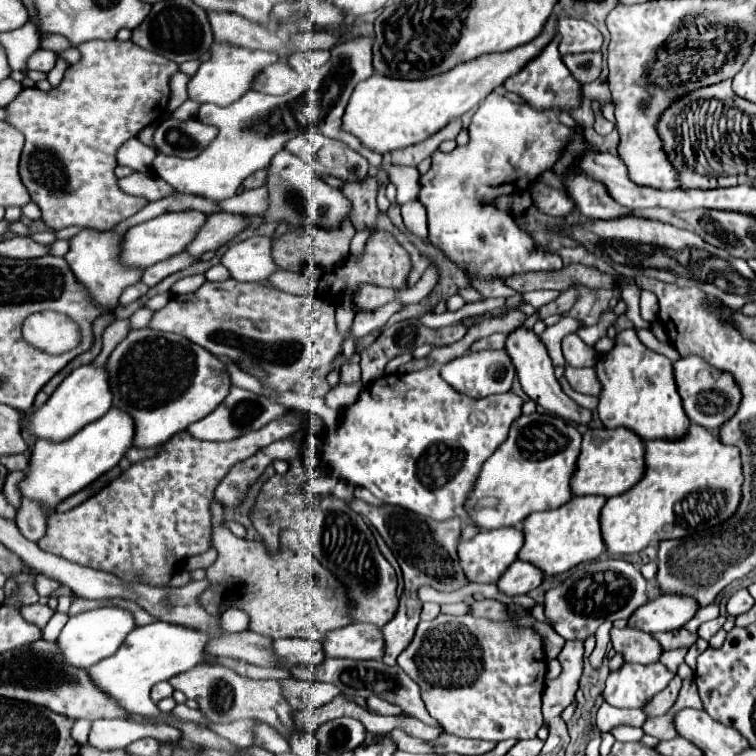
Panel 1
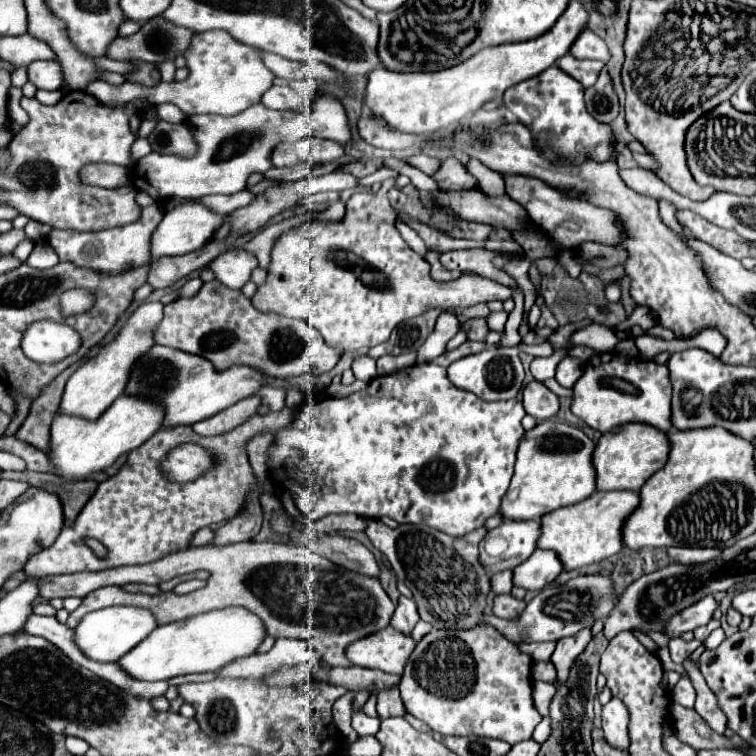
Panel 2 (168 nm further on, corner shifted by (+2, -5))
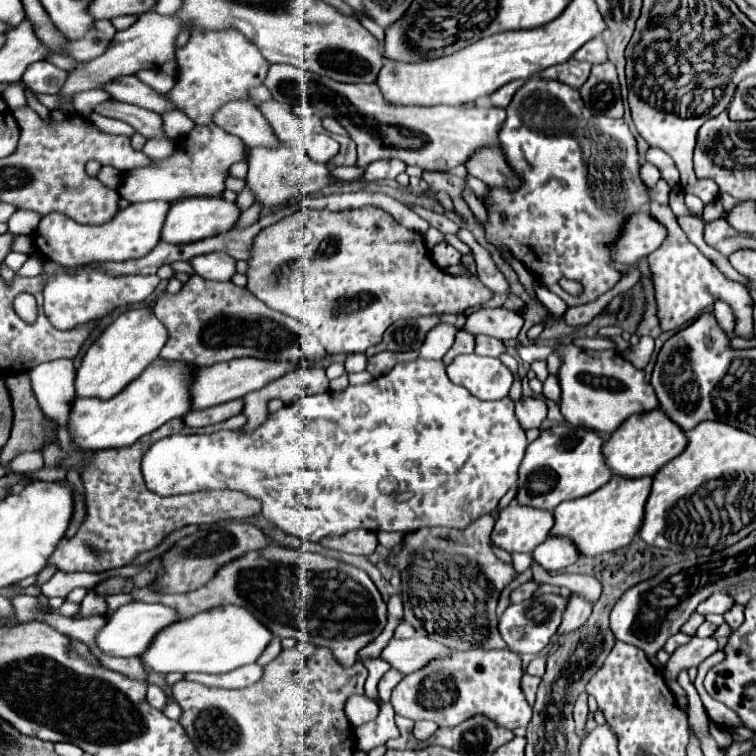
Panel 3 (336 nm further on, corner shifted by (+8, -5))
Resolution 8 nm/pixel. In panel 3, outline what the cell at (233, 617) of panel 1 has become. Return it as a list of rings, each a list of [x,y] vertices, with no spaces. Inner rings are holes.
[[[227,604],[165,626],[139,658],[147,668],[159,674],[223,674],[239,666],[253,664],[265,650],[265,646],[271,642],[271,638],[273,634],[269,634],[269,630],[265,630],[265,626],[261,626],[261,622],[257,622],[257,618],[253,618],[247,610],[241,610],[241,606]]]

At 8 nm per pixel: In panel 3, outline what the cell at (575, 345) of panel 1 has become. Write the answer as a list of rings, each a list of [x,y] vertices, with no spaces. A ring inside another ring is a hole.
[[[549,374],[549,378],[543,382],[543,396],[559,402],[559,398],[561,398],[561,386],[559,386],[557,374]]]

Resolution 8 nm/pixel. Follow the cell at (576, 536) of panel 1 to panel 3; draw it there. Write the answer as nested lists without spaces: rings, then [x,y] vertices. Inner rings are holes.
[[[613,476],[605,486],[601,486],[593,494],[577,498],[577,500],[561,502],[553,510],[555,524],[549,532],[549,536],[569,538],[577,546],[579,556],[599,556],[605,552],[619,550],[619,548],[627,546],[633,540],[633,536],[637,534],[649,490],[651,490],[649,476],[637,478],[637,480]]]

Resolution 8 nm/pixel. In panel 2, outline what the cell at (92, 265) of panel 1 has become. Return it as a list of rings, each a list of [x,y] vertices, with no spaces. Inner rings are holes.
[[[151,204],[141,210],[139,220],[117,226],[117,228],[107,228],[99,232],[77,232],[77,230],[51,230],[47,234],[47,244],[57,252],[61,262],[73,262],[75,266],[91,268],[97,272],[107,272],[107,274],[119,274],[129,268],[137,268],[143,264],[151,262],[151,234],[163,220],[163,210],[157,204]]]

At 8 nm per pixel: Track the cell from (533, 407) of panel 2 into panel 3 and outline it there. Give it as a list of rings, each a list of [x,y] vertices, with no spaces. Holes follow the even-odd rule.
[[[521,396],[515,406],[515,414],[519,418],[519,424],[527,428],[539,428],[543,420],[547,418],[547,404],[539,396]]]

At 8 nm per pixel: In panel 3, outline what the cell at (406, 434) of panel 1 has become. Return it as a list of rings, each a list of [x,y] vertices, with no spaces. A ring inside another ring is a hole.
[[[417,358],[413,362],[403,362],[397,364],[391,372],[385,376],[379,376],[371,380],[369,384],[361,386],[349,386],[343,392],[323,392],[317,396],[305,396],[303,400],[283,406],[279,412],[269,414],[263,426],[251,434],[239,434],[231,430],[221,430],[215,434],[195,434],[195,436],[185,436],[185,434],[175,434],[167,436],[163,440],[157,440],[151,450],[143,456],[141,470],[145,476],[145,484],[151,492],[157,492],[159,496],[173,496],[173,494],[189,494],[189,492],[199,492],[199,490],[215,490],[215,488],[229,488],[229,490],[241,490],[253,498],[259,498],[263,502],[261,514],[273,522],[277,528],[281,528],[287,534],[299,536],[303,542],[319,542],[327,534],[345,534],[353,528],[365,528],[365,530],[397,530],[397,532],[413,532],[425,526],[447,526],[447,528],[457,528],[463,530],[471,522],[475,522],[481,514],[491,514],[499,500],[507,494],[511,486],[517,482],[517,470],[523,460],[525,448],[527,448],[527,438],[523,428],[517,422],[515,416],[515,402],[507,396],[503,400],[495,402],[483,402],[469,394],[469,390],[453,384],[447,374],[445,374],[445,364],[437,360],[427,360],[427,358]]]

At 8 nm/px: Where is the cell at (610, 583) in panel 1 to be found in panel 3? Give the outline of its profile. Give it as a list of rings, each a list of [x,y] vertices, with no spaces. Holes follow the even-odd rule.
[[[539,594],[539,596],[531,596],[529,600],[525,600],[521,604],[511,604],[499,618],[499,632],[501,632],[501,638],[505,640],[507,648],[517,654],[541,652],[549,644],[551,636],[557,632],[557,628],[563,620],[567,602],[569,600],[561,594]]]

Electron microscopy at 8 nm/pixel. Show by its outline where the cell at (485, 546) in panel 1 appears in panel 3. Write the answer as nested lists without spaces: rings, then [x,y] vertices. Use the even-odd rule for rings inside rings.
[[[511,502],[495,520],[491,532],[491,544],[503,548],[509,554],[531,554],[539,546],[553,526],[553,516],[547,510],[533,510],[529,506],[517,506]]]

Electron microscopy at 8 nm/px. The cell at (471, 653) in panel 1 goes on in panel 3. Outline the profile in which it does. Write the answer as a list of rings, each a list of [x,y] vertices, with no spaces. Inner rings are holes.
[[[451,650],[449,656],[429,662],[417,672],[407,674],[393,688],[391,704],[395,714],[411,720],[431,720],[441,728],[453,728],[461,722],[483,714],[495,724],[515,730],[531,722],[531,706],[527,704],[519,680],[523,662],[511,650]]]

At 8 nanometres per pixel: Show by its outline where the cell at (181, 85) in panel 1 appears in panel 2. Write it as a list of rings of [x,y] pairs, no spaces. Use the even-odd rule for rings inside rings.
[[[163,60],[163,62],[157,62],[155,66],[157,66],[157,70],[161,72],[161,80],[173,82],[173,76],[175,76],[175,70],[177,70],[173,60]]]

